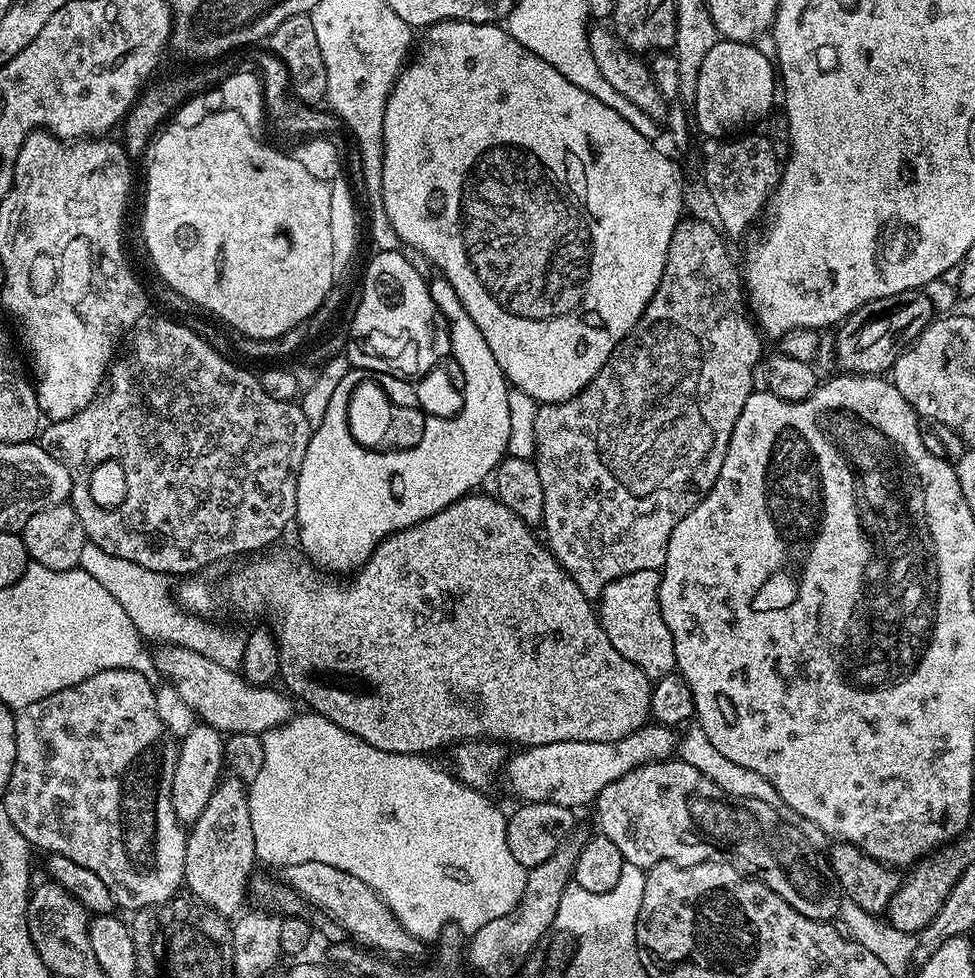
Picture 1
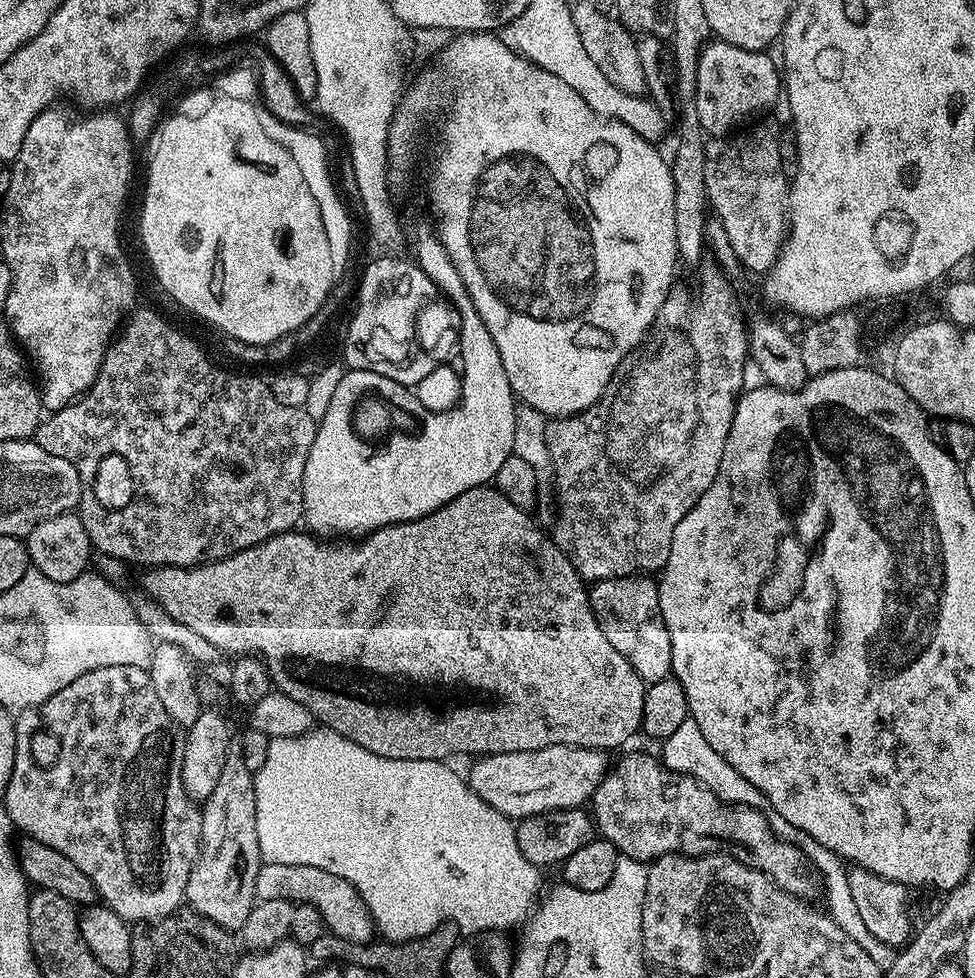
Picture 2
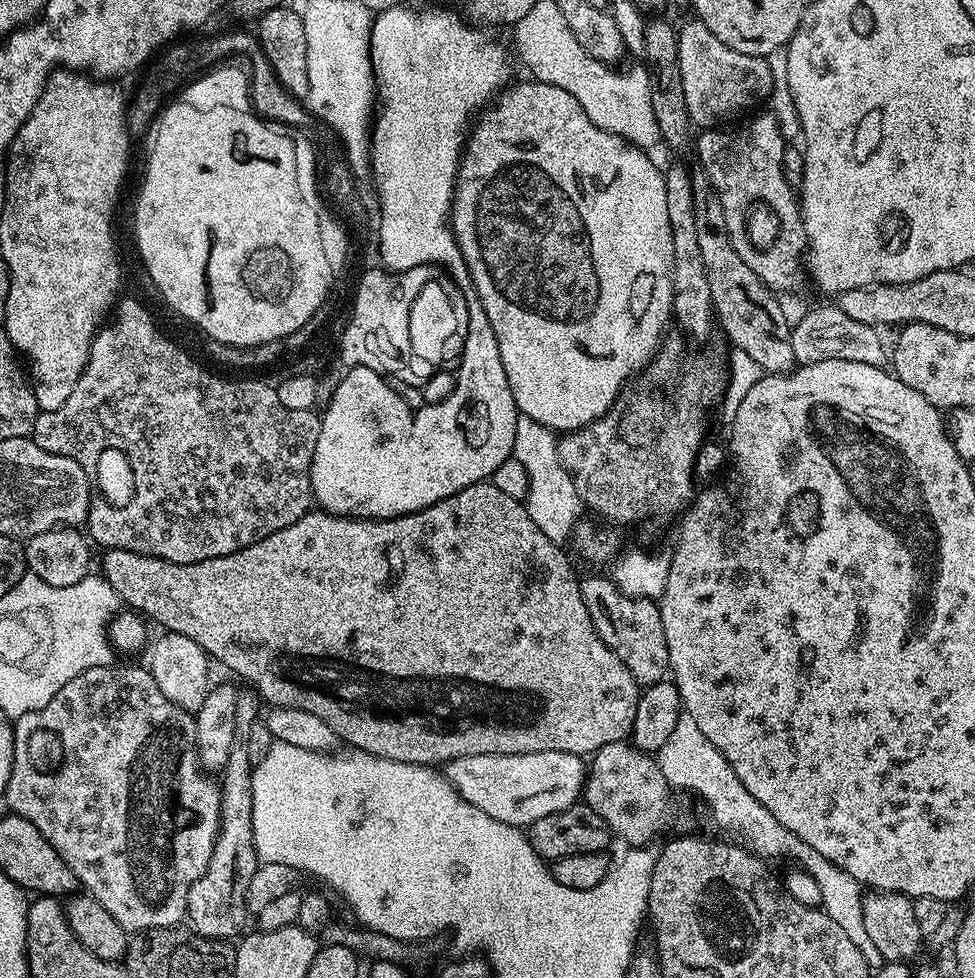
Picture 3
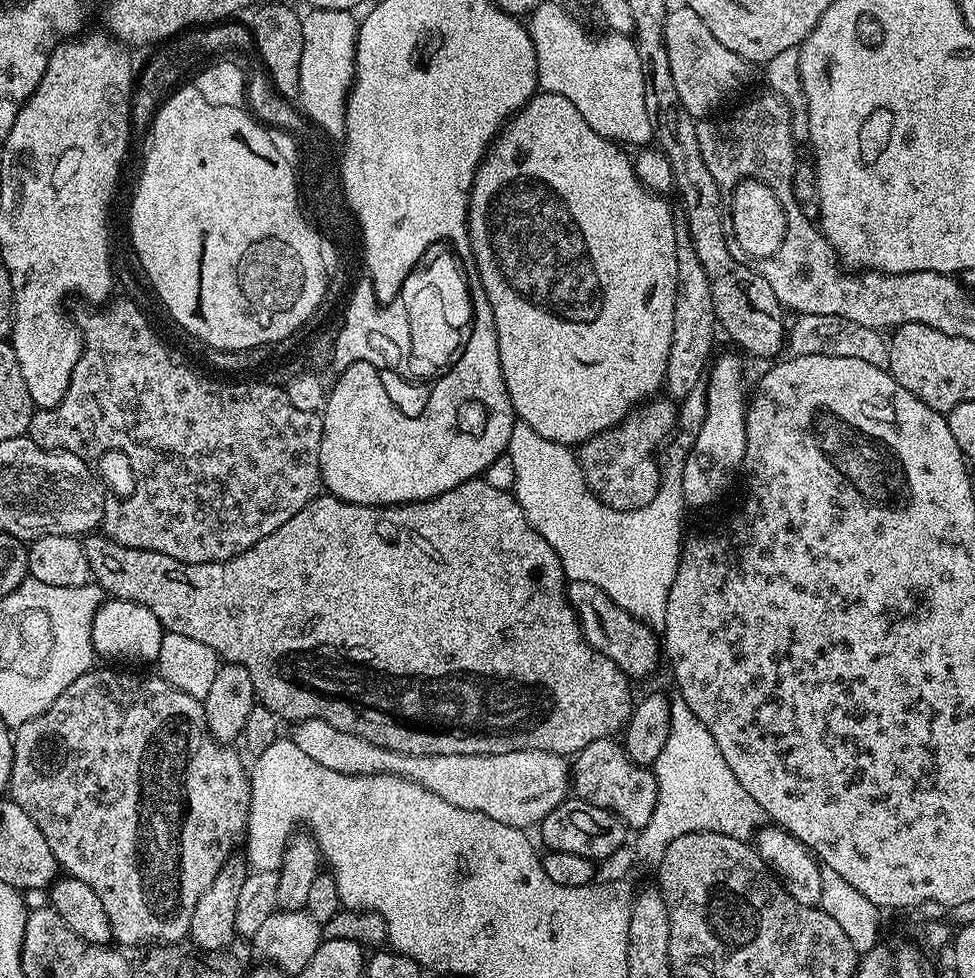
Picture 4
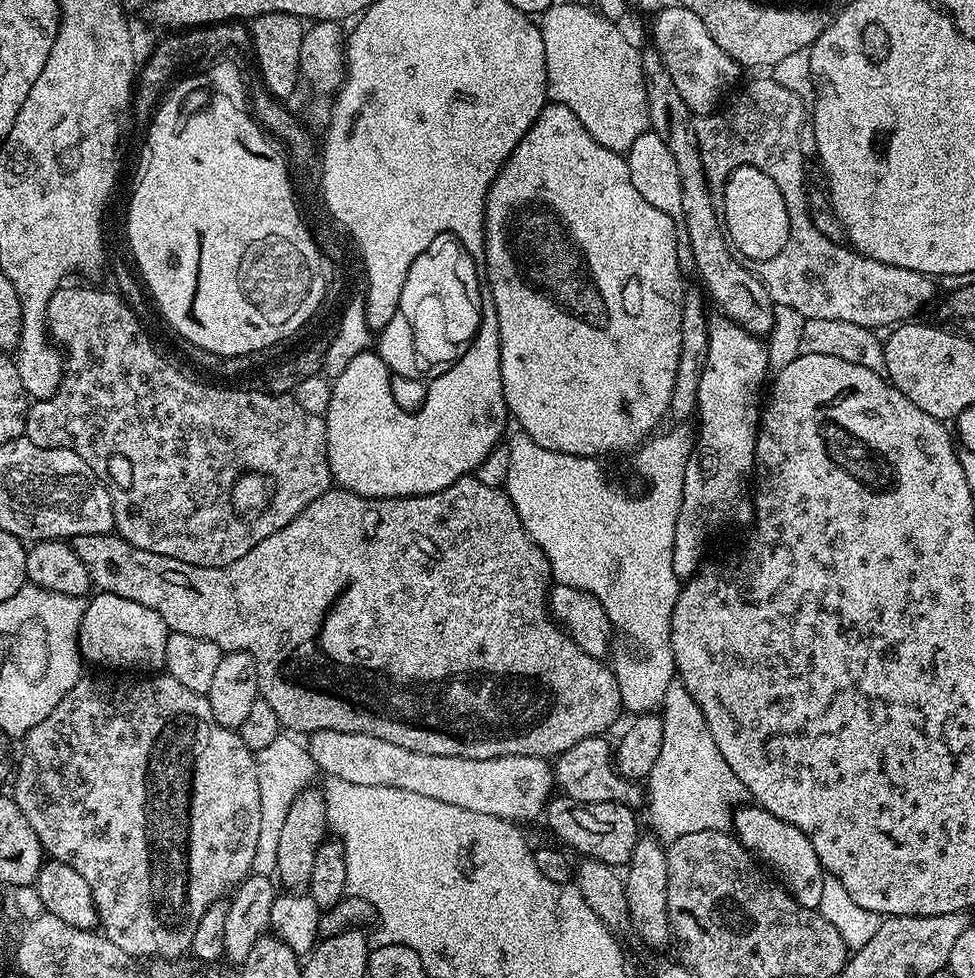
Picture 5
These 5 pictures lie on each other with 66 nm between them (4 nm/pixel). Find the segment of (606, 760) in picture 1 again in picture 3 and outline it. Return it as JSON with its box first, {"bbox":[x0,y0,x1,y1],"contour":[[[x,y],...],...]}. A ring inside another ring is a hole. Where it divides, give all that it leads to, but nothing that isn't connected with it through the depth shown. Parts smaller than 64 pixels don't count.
{"bbox":[442,752,586,829],"contour":[[[565,752],[474,754],[448,761],[443,765],[442,775],[470,806],[478,806],[482,814],[490,814],[490,818],[498,818],[498,822],[523,829],[538,822],[538,818],[546,818],[546,814],[571,808],[581,799],[586,760]]]}

